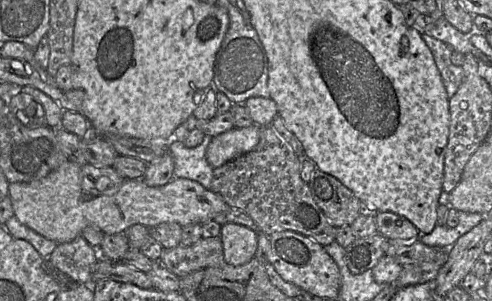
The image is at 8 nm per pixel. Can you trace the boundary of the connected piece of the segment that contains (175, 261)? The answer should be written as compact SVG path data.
M221 236L201 238L190 247L179 245L173 249L163 248L159 262L179 278L200 269L222 267L227 264Z

